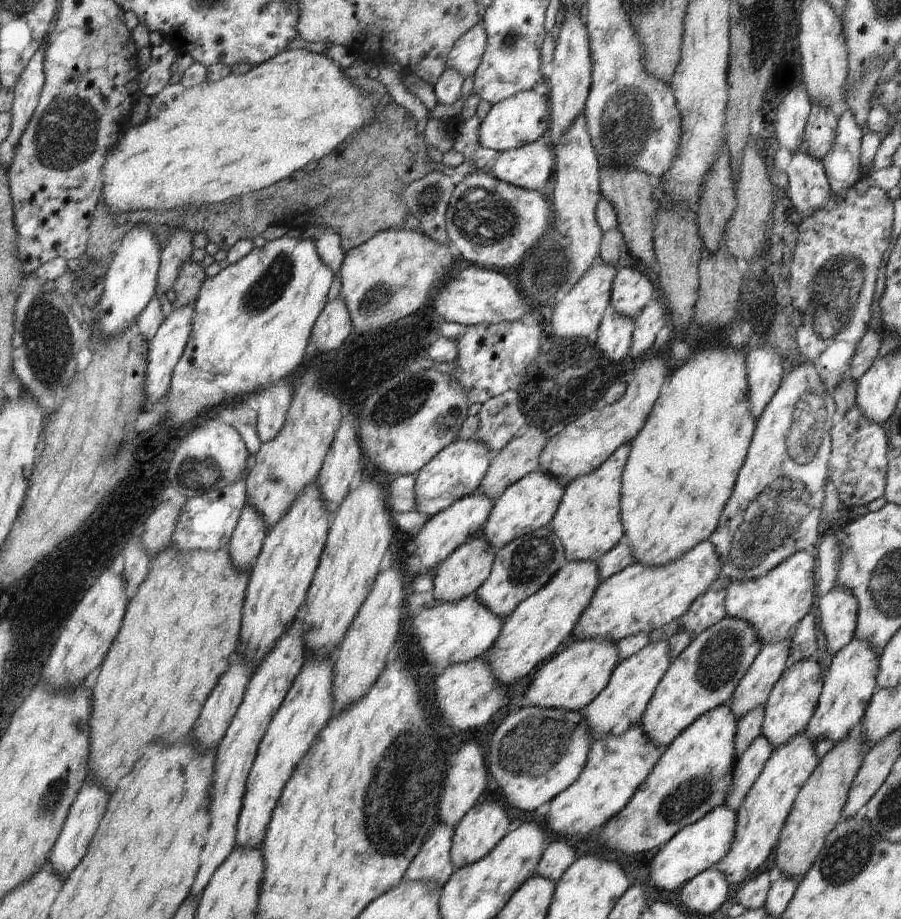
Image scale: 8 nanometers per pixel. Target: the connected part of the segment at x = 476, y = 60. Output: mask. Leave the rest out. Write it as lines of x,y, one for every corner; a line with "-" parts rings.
483,25
473,26
455,42
448,53
446,68
457,70
465,79
472,77
480,66
486,45
487,34

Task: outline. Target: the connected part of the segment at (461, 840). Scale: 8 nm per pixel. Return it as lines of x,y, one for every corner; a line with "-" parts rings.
480,799
476,806
466,813
466,816
456,826
452,835
450,849
451,862
454,868
465,867
482,860
504,838
513,827
504,806
494,800

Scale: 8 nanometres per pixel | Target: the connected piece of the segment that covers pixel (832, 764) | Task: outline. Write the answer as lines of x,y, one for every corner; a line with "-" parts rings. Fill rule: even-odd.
861,722
854,725
847,736
842,742
836,743
816,765
810,778
798,791
790,814
780,831
775,846
775,866
788,877
800,879
810,870
818,852
824,846
826,835
842,820
841,812
846,804
852,781
866,754
865,739
861,736

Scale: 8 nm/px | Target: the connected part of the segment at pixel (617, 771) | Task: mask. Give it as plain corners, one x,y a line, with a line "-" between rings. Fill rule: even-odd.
638,725
630,726
624,734
596,739
580,776
550,801
550,810
542,818
546,830
553,836
568,839
576,834
586,836
590,830
602,826
626,806
662,752
664,747
656,747
642,735

